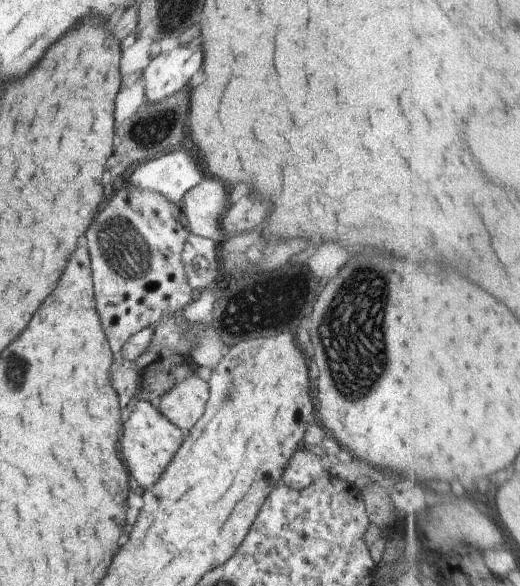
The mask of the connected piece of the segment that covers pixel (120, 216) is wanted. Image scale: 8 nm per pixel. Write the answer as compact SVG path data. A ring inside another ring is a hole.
M122 185L119 187L113 195L108 199L107 204L103 206L103 208L98 209L93 215L93 221L91 221L91 225L89 225L89 229L87 229L87 233L85 233L86 241L86 250L88 253L88 258L90 259L90 270L92 275L92 288L94 291L94 308L96 309L97 315L100 319L100 324L103 330L103 333L106 335L106 340L108 341L112 359L116 359L120 362L120 368L113 373L113 389L117 394L117 397L121 403L124 403L134 397L134 387L137 385L138 375L135 375L135 366L133 360L126 360L121 355L121 348L123 344L138 331L141 331L143 328L147 326L155 326L157 323L164 318L169 317L169 315L174 315L176 313L179 314L182 307L187 305L191 301L191 290L192 288L188 284L186 279L186 273L184 270L183 262L180 258L180 253L183 247L183 244L186 242L187 236L190 234L190 229L187 225L187 220L185 214L183 213L182 206L180 202L169 201L164 198L164 195L157 193L156 191L149 190L140 190L131 188L127 185Z

